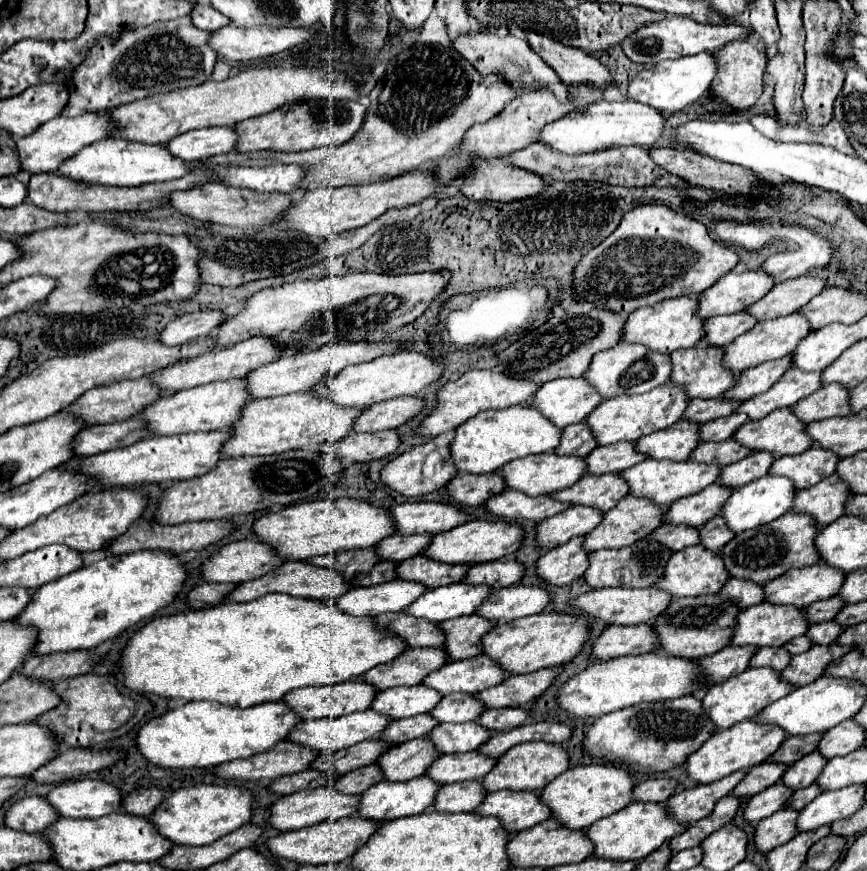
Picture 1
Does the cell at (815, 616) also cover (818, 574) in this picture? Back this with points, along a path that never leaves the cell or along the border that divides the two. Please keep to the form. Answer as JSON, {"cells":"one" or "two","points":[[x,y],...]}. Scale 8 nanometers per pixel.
{"cells":"two","points":[[805,609],[810,604],[815,604],[817,601],[825,600],[831,598],[832,596],[837,596],[838,594]]}

